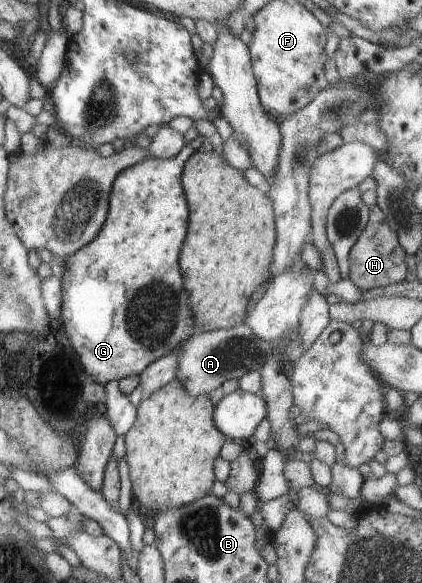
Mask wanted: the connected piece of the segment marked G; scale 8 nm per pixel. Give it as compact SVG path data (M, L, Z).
M198 136L194 141L190 141L176 156L163 158L145 158L137 165L124 169L113 183L113 187L109 198L108 216L102 230L98 236L85 247L82 247L77 253L70 258L64 260L64 275L61 278L62 284L62 309L60 313L60 324L64 327L66 336L70 339L74 351L80 357L80 363L85 373L92 378L94 383L100 385L108 385L112 381L119 382L127 377L139 376L150 363L167 356L176 347L180 346L188 337L195 335L194 319L192 319L192 311L190 311L190 301L188 301L188 293L184 291L184 281L180 275L180 265L178 265L178 257L180 257L180 249L182 249L182 241L186 239L186 231L188 231L188 211L184 191L181 185L180 177L183 173L186 161L200 149L204 141L204 137Z

